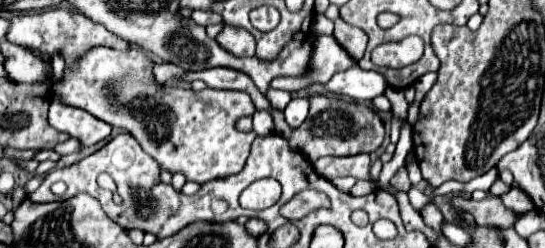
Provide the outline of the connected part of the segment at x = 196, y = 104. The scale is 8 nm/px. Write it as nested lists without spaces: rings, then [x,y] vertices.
[[[132,46],[128,52],[92,48],[84,58],[76,62],[76,66],[66,66],[62,84],[54,84],[54,94],[58,94],[64,104],[84,108],[96,118],[134,134],[144,152],[152,156],[162,170],[168,170],[172,174],[182,172],[186,180],[194,180],[198,184],[204,184],[212,178],[226,178],[238,174],[244,168],[246,158],[250,154],[250,146],[256,138],[254,132],[238,132],[234,126],[238,118],[254,114],[254,104],[250,96],[246,92],[214,88],[206,88],[202,92],[184,88],[164,88],[154,82],[150,66],[152,60],[138,46]]]

